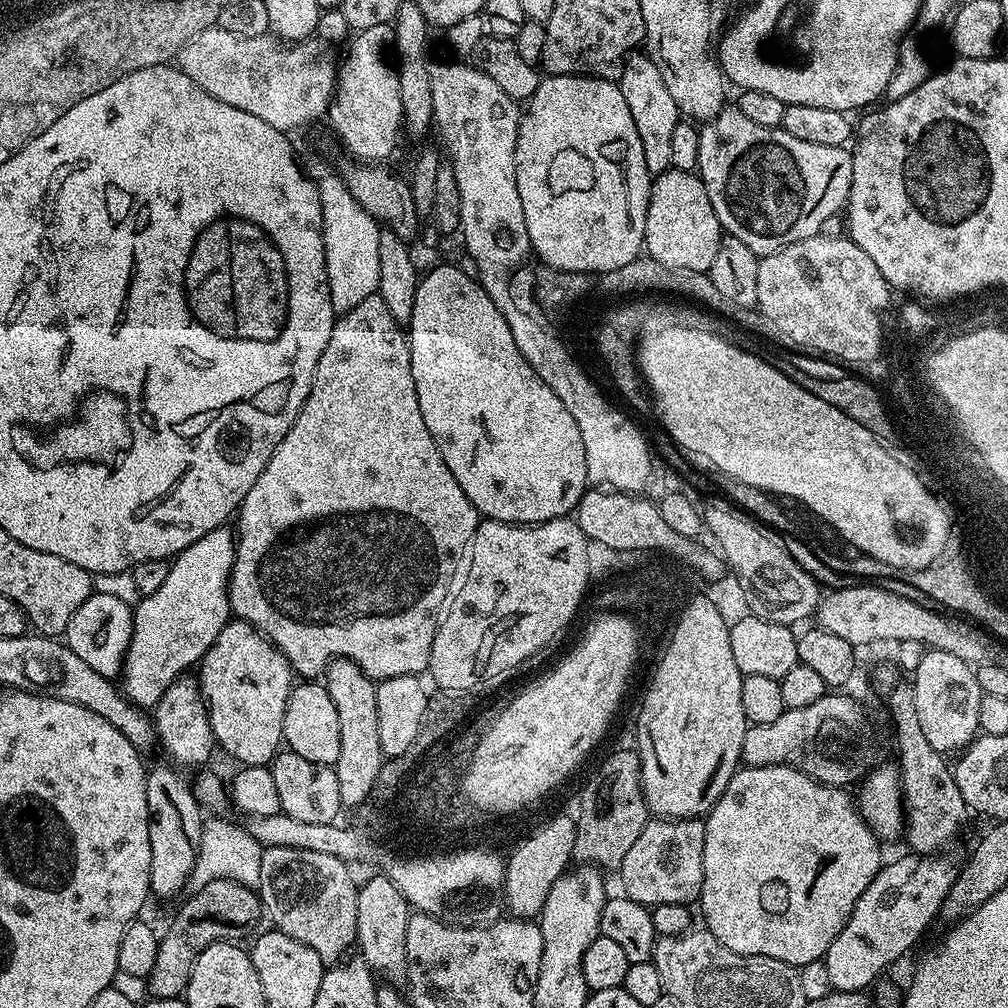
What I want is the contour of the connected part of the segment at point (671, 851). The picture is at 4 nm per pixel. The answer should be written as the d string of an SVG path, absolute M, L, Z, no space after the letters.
M649 819L626 858L622 858L618 875L624 883L623 895L634 902L691 905L700 895L704 877L704 820Z

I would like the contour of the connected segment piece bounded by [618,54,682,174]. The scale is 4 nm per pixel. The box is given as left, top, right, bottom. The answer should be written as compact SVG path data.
M633 54L624 61L618 83L622 98L626 98L626 106L630 106L630 118L634 118L634 126L638 126L638 138L642 138L642 154L648 171L653 174L668 171L672 167L670 153L674 126L681 123L682 117L678 106L674 106L674 98L670 98L666 91L658 66L654 66L647 54Z

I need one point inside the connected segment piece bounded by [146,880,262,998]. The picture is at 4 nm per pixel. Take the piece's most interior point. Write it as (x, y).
(222, 910)

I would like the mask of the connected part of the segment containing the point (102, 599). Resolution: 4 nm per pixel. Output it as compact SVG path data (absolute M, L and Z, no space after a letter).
M93 591L92 596L86 598L82 606L78 606L78 614L70 618L66 647L74 650L74 654L78 654L82 662L90 662L90 666L98 670L98 674L109 678L119 677L132 637L132 613L133 609L126 602L113 598L111 594Z

